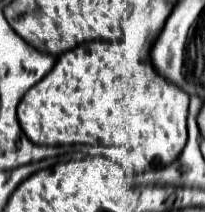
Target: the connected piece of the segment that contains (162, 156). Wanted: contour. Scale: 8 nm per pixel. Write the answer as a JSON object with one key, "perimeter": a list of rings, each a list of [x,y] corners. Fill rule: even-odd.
{"perimeter":[[[135,38],[117,42],[95,40],[63,52],[53,70],[17,106],[17,118],[27,138],[43,146],[99,142],[103,150],[97,150],[97,154],[115,160],[129,176],[169,166],[187,142],[189,96],[159,76],[151,60],[143,60],[143,44],[143,40],[137,42]],[[123,128],[141,130],[141,148],[113,146],[117,144],[115,138],[123,136]]]}

